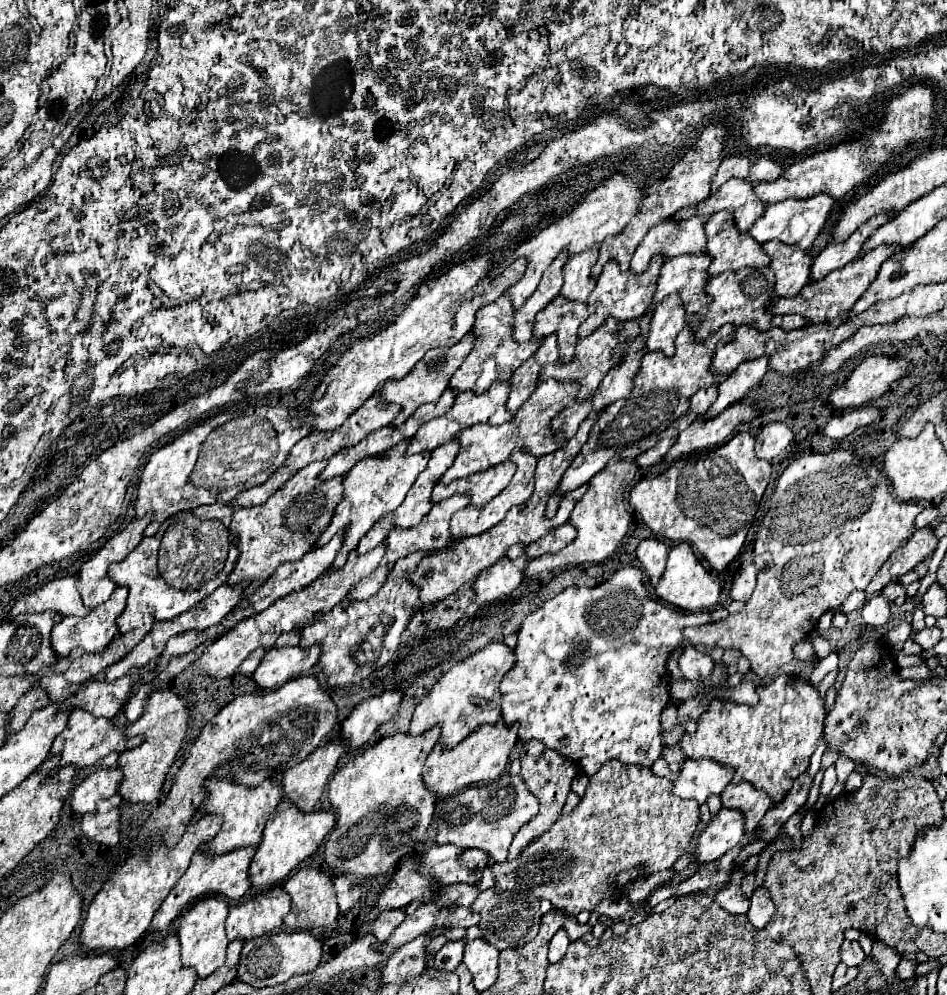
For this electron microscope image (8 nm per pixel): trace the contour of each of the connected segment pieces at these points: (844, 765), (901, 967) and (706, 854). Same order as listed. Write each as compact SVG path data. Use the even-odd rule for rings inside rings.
M840 757L835 762L837 780L845 784L848 776L855 770L855 763L849 758Z
M902 959L896 968L895 973L901 977L901 979L910 979L915 976L917 964L916 961Z
M721 809L701 833L695 845L695 861L711 863L721 859L729 849L739 845L745 833L745 819L735 809Z

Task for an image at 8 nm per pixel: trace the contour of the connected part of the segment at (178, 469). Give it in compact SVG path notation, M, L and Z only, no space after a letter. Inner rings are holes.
M223 413L217 415L215 419L211 419L209 423L199 425L191 431L187 431L185 435L181 435L179 439L175 439L173 443L161 447L159 451L155 451L147 465L143 467L143 475L139 479L137 485L137 501L135 501L135 519L145 517L147 513L151 513L151 523L145 529L145 537L151 537L165 519L169 519L171 515L175 515L177 511L187 511L193 507L199 507L201 503L229 503L239 491L245 491L247 487L231 487L231 491L209 491L205 489L201 483L191 483L191 475L195 475L195 467L199 463L199 443L203 443L203 439L207 439L207 431L219 431L219 423L227 423L227 419L235 419L235 413Z

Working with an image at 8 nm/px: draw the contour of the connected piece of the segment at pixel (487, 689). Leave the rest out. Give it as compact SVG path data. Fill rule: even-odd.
M491 643L465 661L457 663L449 669L441 681L433 685L433 689L423 697L423 701L415 707L409 735L421 735L431 727L439 727L439 741L443 749L451 749L475 733L481 725L495 725L501 719L501 695L499 695L499 679L513 667L515 657L513 651L503 643Z

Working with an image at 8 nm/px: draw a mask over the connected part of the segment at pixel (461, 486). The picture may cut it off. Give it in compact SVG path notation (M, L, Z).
M507 459L479 475L469 475L467 479L457 479L449 485L435 485L431 493L431 503L439 503L453 495L467 495L471 499L471 507L487 505L495 495L499 495L511 481L515 473L515 465Z

